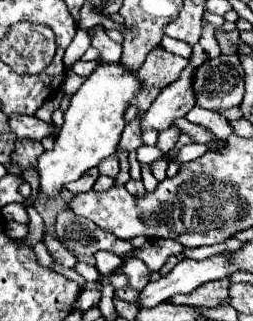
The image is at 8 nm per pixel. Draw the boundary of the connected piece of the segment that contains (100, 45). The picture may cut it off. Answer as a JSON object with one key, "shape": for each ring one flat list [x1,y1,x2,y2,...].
{"shape":[[99,27,99,29,93,29,93,31,99,31,97,35,95,35,95,39,93,39,93,45,99,49,99,53,101,53,101,59,105,59,105,61,117,61,119,57,121,57,121,43,115,43,113,39,109,39,107,37,107,33,103,33,105,31,105,27]]}

